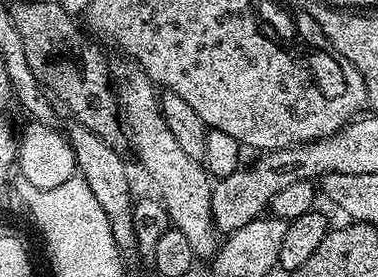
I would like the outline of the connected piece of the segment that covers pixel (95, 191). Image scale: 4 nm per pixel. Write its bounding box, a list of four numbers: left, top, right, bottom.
[67,123,137,255]

